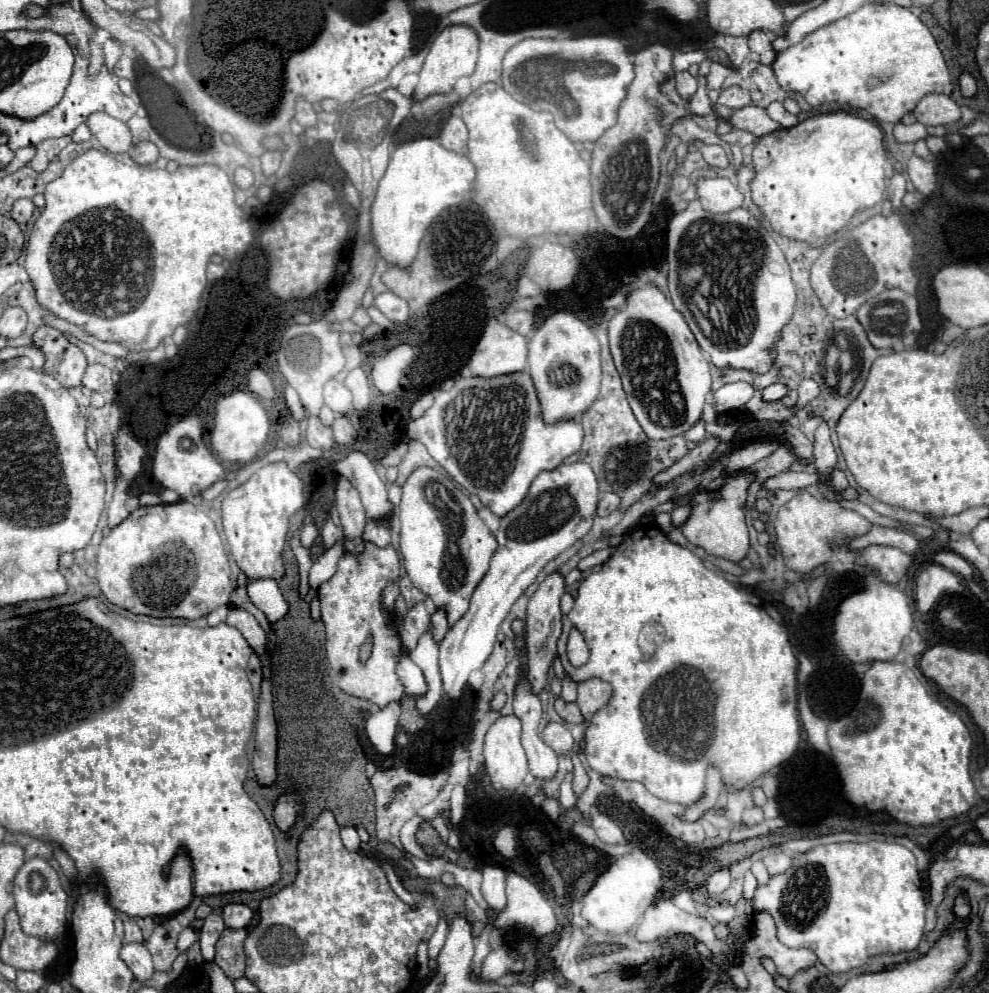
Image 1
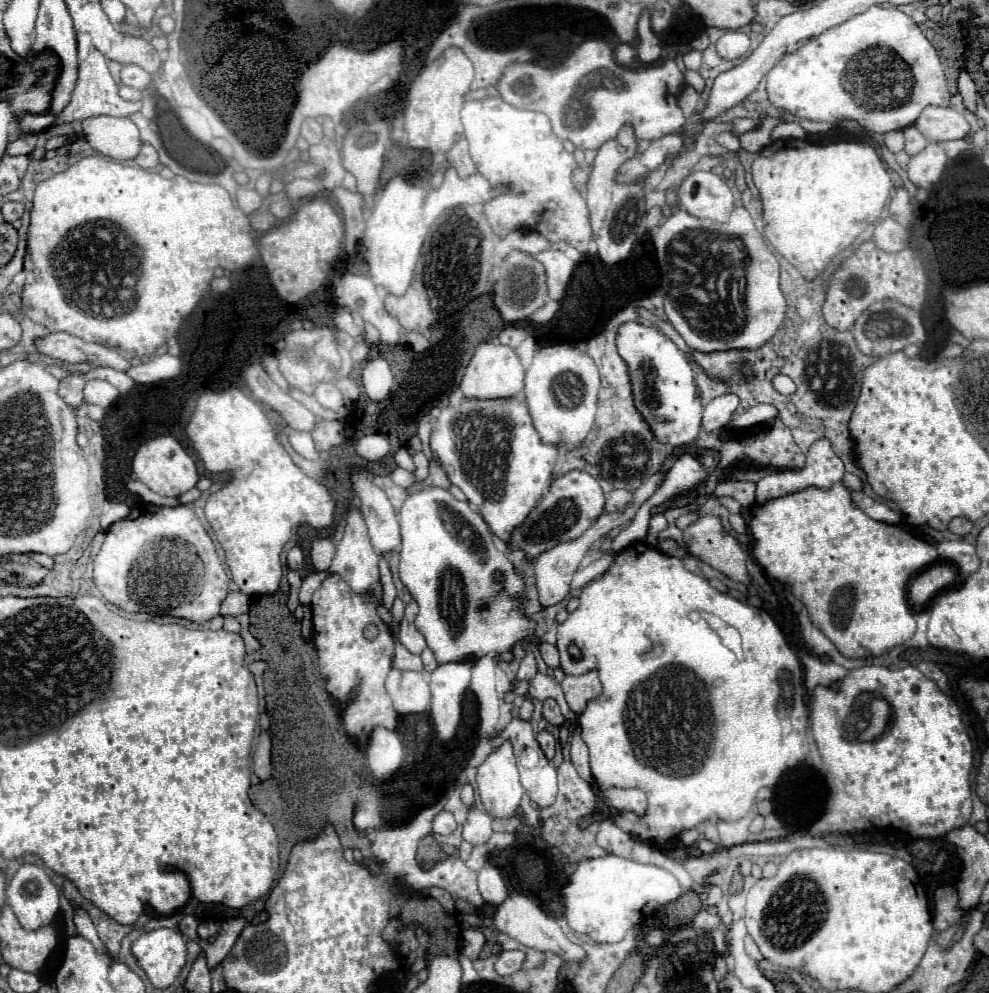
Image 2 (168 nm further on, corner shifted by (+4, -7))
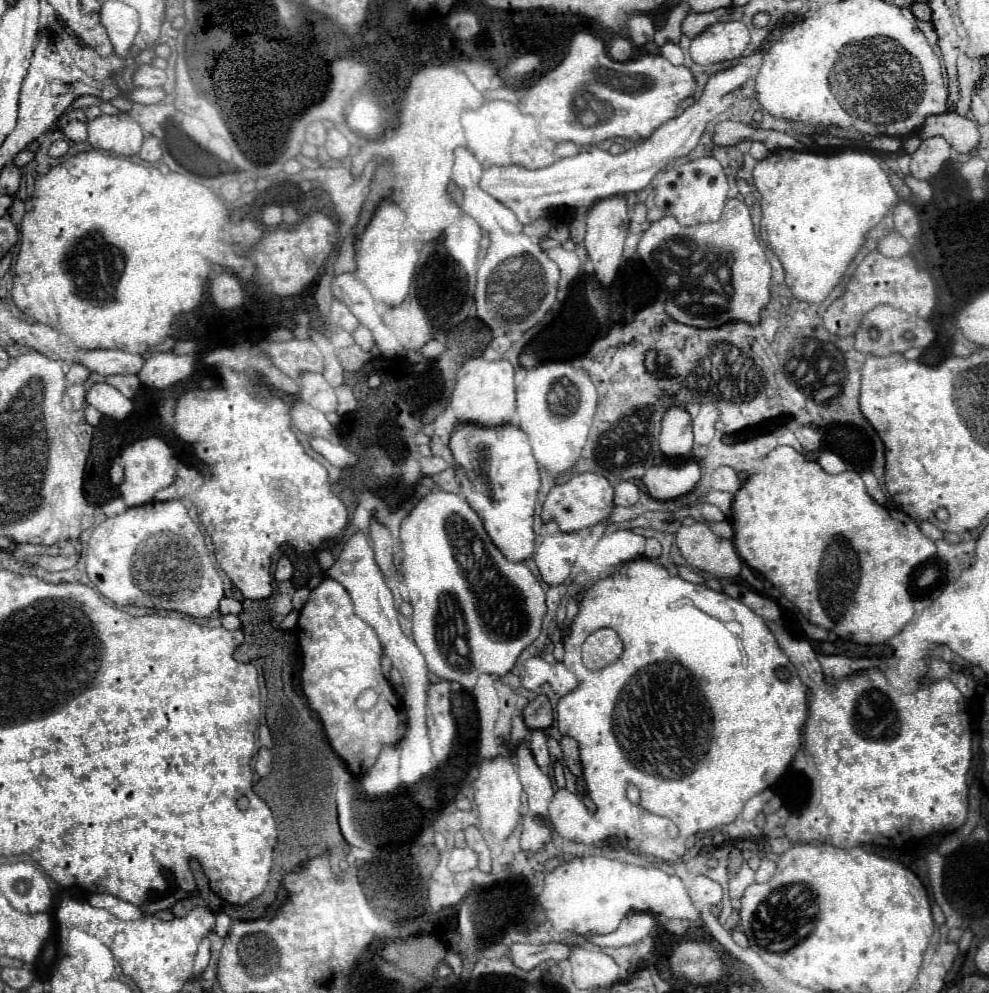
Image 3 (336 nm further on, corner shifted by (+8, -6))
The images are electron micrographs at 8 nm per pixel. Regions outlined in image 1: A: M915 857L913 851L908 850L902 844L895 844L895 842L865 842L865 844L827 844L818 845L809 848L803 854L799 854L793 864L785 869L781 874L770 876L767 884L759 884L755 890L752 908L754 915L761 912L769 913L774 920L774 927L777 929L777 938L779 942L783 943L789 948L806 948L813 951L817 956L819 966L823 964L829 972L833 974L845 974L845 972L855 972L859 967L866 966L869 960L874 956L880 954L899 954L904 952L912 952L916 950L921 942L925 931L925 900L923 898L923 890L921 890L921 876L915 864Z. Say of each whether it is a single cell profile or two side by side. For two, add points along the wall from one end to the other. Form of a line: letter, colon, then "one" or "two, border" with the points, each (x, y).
A: one

